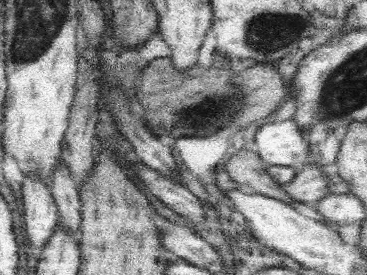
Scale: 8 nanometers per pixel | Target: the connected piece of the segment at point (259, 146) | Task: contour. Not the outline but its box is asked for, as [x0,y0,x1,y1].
[250,119,309,186]

